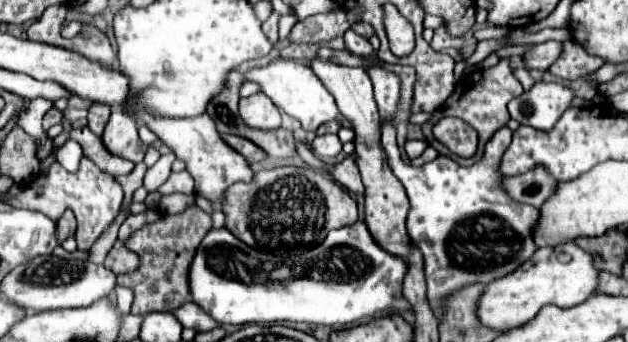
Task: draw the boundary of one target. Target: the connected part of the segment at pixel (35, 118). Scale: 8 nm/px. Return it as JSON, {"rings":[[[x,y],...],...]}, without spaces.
{"rings":[[[43,97],[31,99],[29,105],[25,105],[25,109],[19,113],[17,125],[25,129],[29,135],[35,135],[35,137],[41,135],[41,119],[51,107],[53,107],[53,101],[49,99],[43,99]]]}

